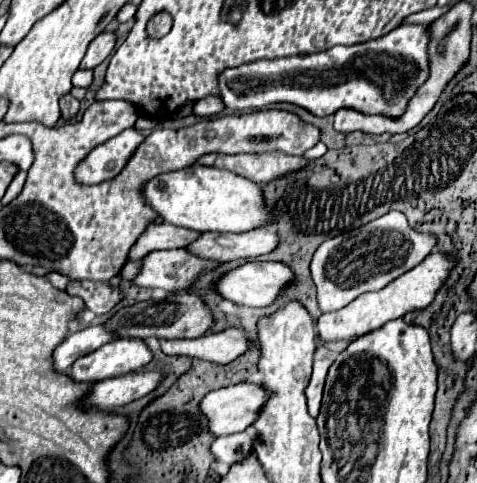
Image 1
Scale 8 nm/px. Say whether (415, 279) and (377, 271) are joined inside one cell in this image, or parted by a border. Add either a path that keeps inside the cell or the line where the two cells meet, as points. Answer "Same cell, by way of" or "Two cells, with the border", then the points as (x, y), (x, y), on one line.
Two cells, with the border (322, 314), (341, 309), (341, 307), (348, 305), (362, 294), (383, 289), (391, 281), (419, 265), (425, 257), (428, 257), (433, 252)

